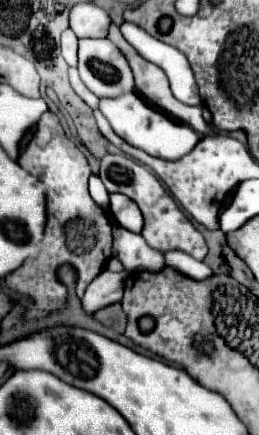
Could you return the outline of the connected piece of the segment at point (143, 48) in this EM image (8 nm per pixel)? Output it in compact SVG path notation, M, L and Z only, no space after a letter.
M124 21L120 25L120 31L124 35L124 39L150 63L158 65L160 69L164 69L164 73L170 79L170 89L172 95L186 103L186 105L200 105L200 95L198 95L198 87L190 69L188 59L174 49L172 45L166 45L162 41L152 37L150 33L146 33L142 27Z

